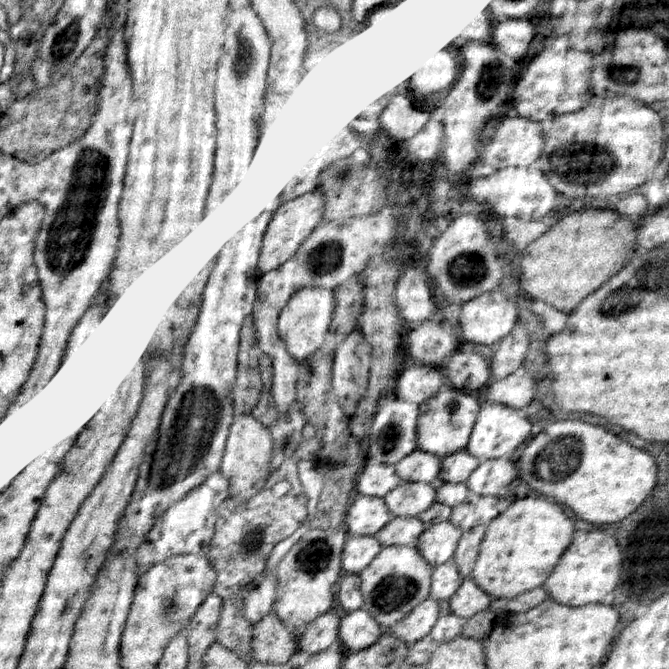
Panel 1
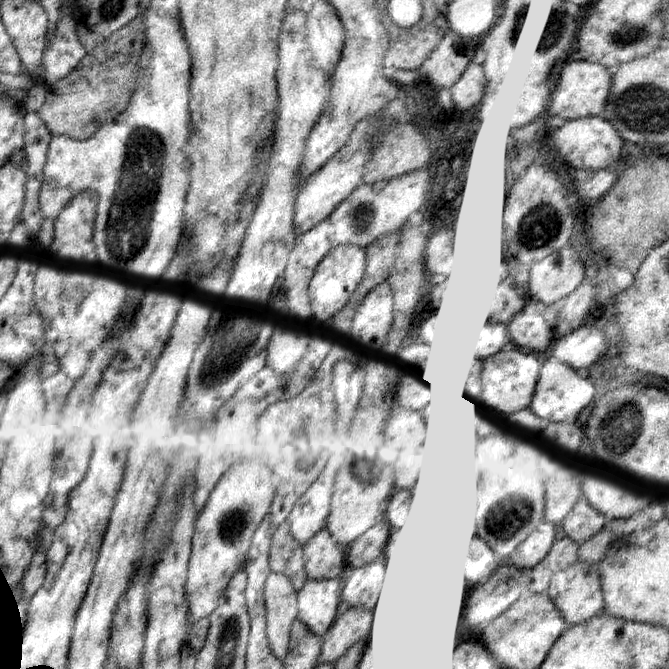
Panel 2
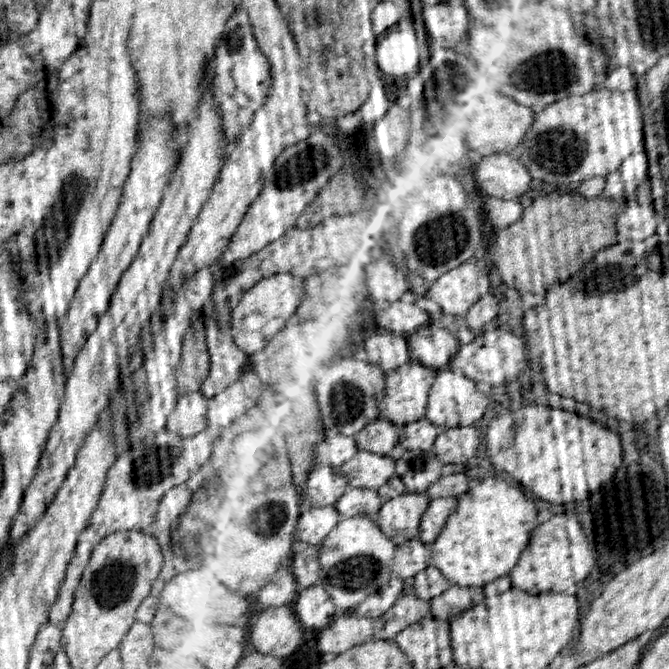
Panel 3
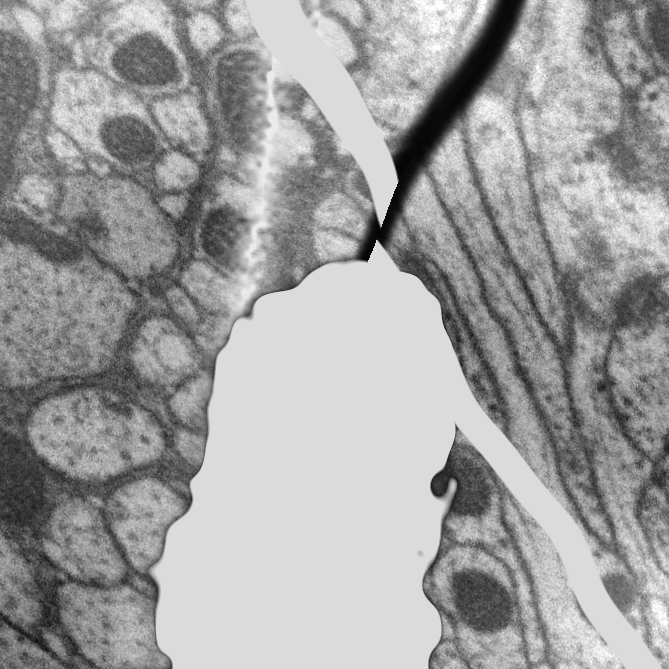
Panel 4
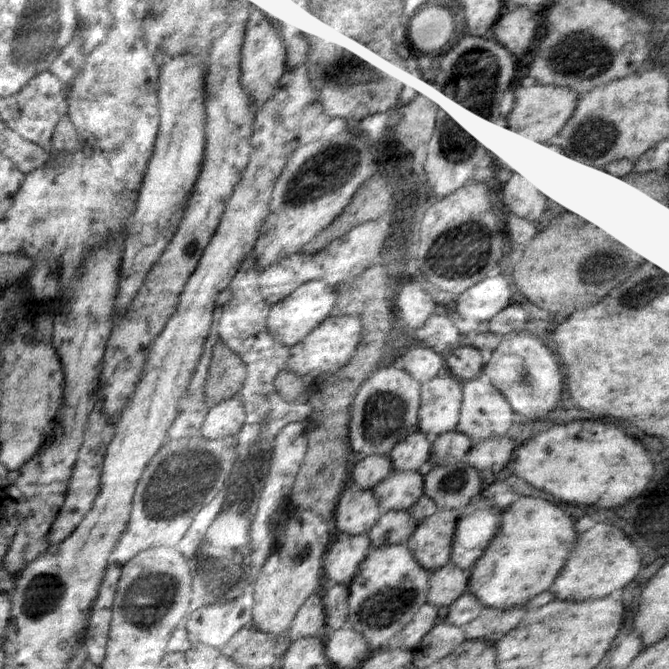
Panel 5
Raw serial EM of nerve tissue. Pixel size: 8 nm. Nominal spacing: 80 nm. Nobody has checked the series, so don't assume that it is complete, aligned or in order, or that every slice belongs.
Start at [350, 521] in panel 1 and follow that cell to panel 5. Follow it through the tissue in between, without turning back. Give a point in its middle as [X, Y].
[355, 511]

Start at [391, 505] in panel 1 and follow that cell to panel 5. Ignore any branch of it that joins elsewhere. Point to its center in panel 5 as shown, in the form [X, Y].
[399, 490]

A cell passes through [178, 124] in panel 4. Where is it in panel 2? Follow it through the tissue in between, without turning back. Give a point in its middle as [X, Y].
[583, 90]

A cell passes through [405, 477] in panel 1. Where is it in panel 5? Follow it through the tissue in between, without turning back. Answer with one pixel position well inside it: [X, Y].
[414, 451]

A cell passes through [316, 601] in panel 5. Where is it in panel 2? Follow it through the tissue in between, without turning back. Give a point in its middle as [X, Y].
[371, 546]

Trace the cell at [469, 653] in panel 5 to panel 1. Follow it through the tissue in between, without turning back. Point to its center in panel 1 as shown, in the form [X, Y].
[461, 665]

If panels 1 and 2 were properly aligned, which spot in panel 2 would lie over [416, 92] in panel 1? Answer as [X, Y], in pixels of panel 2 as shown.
[454, 35]

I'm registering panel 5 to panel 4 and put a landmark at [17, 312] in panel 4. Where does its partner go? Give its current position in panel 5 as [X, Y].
[665, 363]

